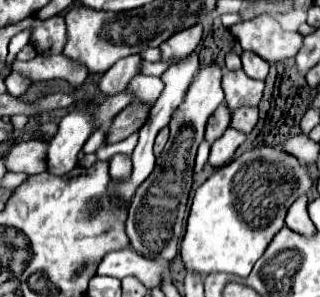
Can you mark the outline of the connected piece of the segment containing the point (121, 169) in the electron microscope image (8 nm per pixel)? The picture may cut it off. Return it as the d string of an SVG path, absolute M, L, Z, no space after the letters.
M115 154L109 158L109 172L113 178L127 178L131 172L131 156L127 154Z

